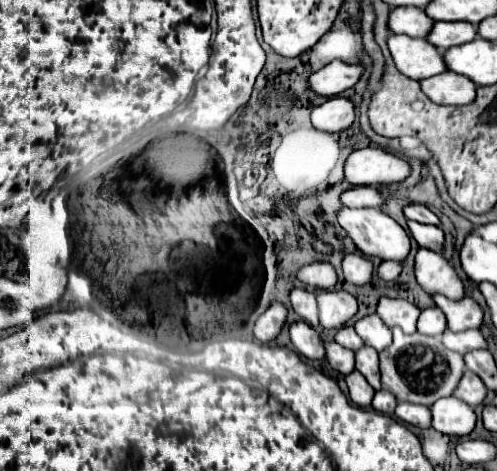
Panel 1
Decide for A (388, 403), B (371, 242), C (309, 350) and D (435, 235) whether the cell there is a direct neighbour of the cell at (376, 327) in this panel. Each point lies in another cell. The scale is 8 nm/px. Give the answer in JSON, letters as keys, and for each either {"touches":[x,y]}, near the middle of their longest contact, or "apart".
{"A":"apart","B":"apart","C":"apart","D":"apart"}

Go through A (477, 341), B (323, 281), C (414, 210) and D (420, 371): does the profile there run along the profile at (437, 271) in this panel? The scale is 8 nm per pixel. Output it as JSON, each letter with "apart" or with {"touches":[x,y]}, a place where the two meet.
{"A":"apart","B":"apart","C":"apart","D":"apart"}

